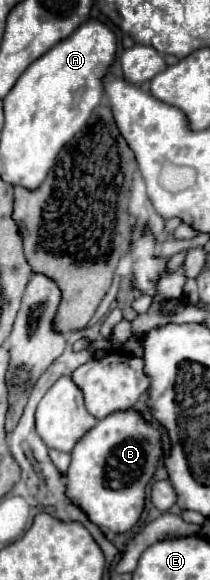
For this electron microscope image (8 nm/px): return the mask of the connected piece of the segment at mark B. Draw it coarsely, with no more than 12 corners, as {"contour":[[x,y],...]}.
{"contour":[[115,411],[75,445],[71,501],[129,531],[163,459],[161,431]]}

